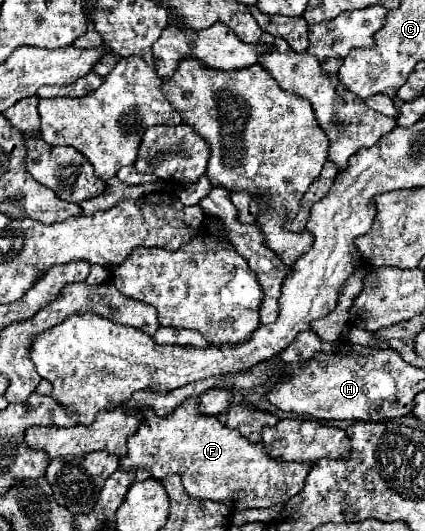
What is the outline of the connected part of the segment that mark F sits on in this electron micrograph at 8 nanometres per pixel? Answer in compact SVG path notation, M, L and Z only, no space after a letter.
M187 398L181 406L177 406L167 416L157 416L153 410L144 410L142 422L137 428L137 434L128 438L128 453L125 458L119 458L121 468L135 468L135 466L147 466L151 470L153 478L161 480L167 474L179 474L183 480L183 488L189 496L221 502L229 508L229 512L245 510L245 508L271 508L279 502L287 502L291 496L299 494L303 488L303 480L307 478L311 466L305 466L301 462L275 462L271 456L265 454L263 444L247 442L237 430L231 430L223 426L215 416L207 416L199 412L199 398Z

